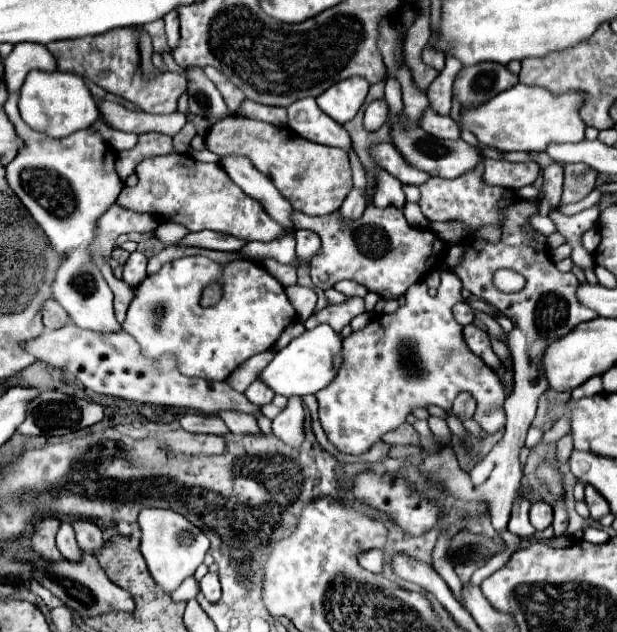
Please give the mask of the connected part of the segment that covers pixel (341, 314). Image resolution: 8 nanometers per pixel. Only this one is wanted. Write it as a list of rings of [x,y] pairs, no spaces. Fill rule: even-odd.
[[[349,298],[343,304],[329,304],[323,310],[319,310],[317,314],[313,314],[305,322],[305,328],[313,328],[313,326],[319,326],[319,324],[329,324],[335,332],[341,332],[343,326],[347,326],[355,316],[359,316],[363,312],[365,312],[363,298]]]

